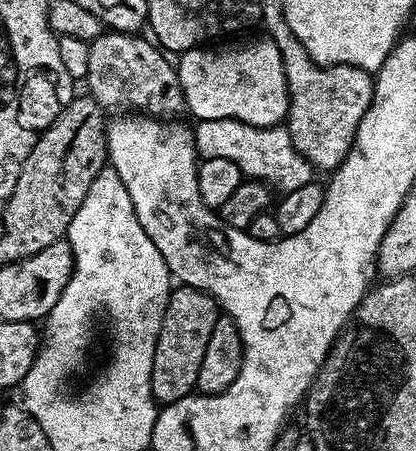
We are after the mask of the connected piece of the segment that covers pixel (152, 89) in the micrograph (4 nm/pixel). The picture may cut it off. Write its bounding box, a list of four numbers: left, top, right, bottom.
[85,32,186,120]

